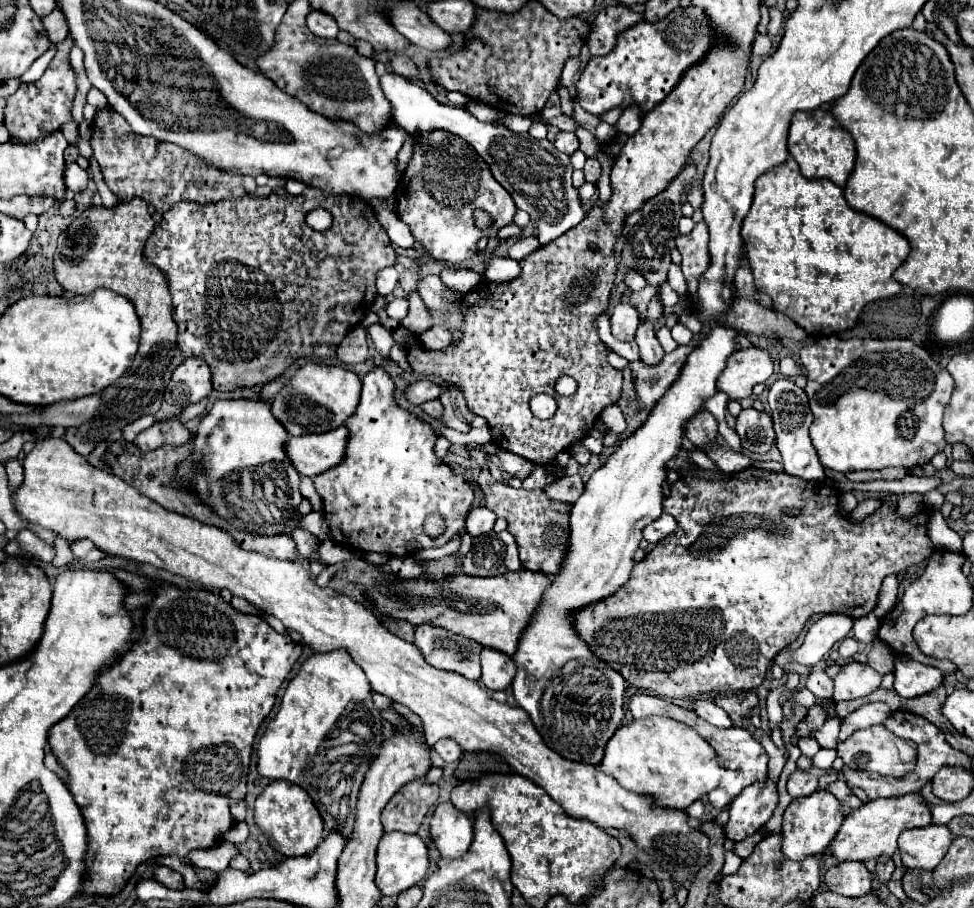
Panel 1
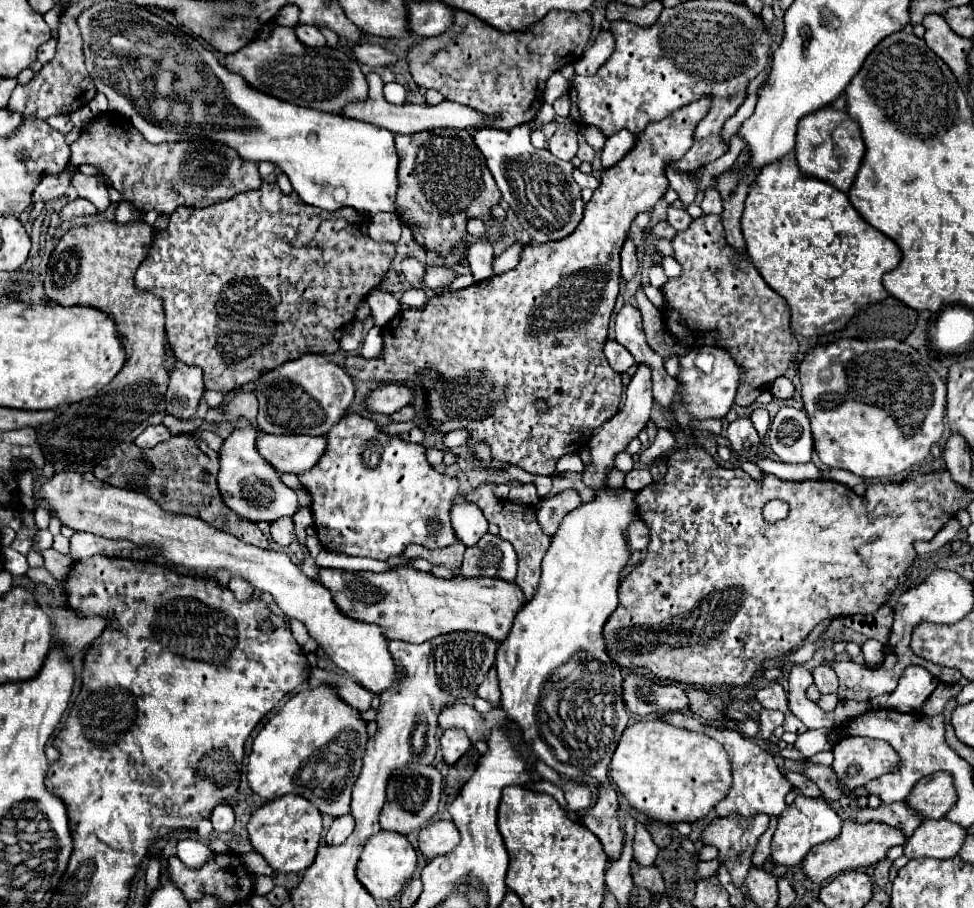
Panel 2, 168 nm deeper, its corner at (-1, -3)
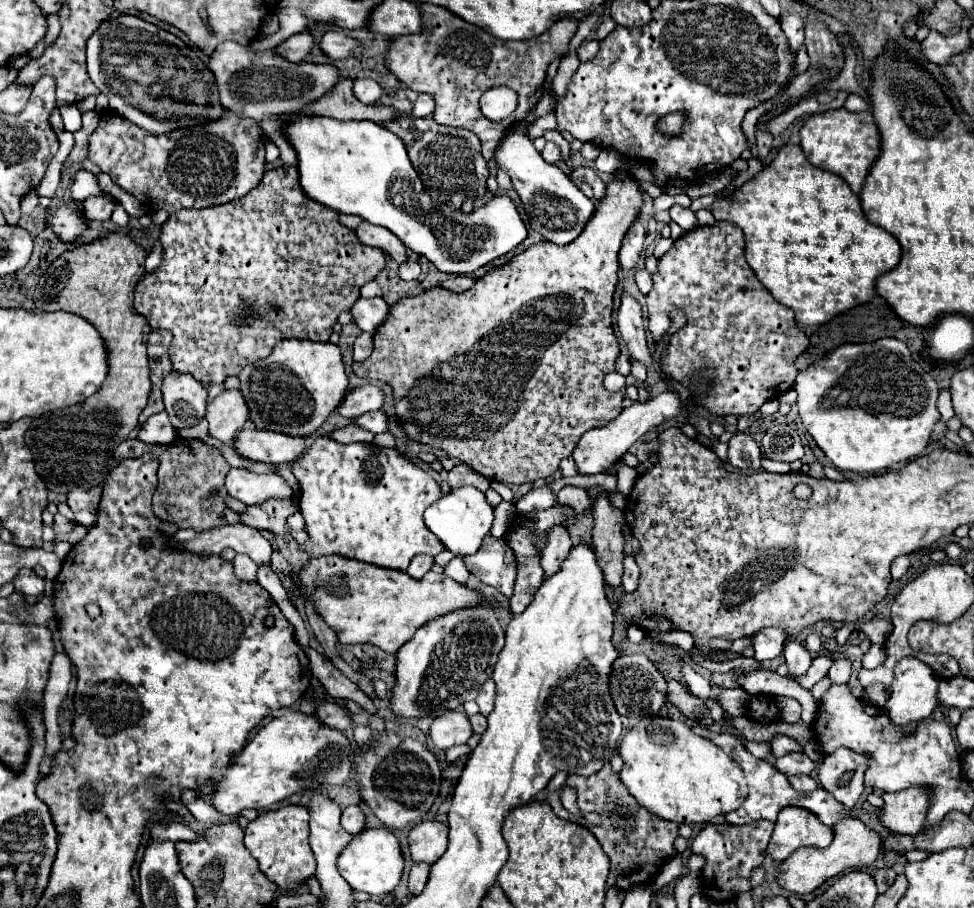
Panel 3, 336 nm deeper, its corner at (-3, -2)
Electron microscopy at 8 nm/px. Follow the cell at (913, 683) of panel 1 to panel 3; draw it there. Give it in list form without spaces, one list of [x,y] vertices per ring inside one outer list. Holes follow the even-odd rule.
[[[912,656],[898,660],[898,666],[894,666],[894,684],[890,686],[890,690],[892,690],[892,696],[886,702],[884,712],[890,716],[892,724],[896,724],[904,732],[904,736],[908,736],[916,728],[916,724],[928,718],[938,706],[938,698],[936,698],[938,678],[934,670]]]

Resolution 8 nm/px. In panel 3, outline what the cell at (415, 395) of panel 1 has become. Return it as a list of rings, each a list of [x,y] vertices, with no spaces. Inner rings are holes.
[[[366,384],[366,386],[350,390],[342,398],[342,404],[338,404],[336,412],[340,416],[344,416],[344,418],[358,418],[358,416],[362,416],[366,412],[380,410],[382,400],[384,400],[384,394],[380,392],[380,388],[376,388],[372,384]]]

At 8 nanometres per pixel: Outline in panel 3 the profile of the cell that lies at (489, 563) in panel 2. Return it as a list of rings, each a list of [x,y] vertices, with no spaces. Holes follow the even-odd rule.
[[[486,536],[482,548],[476,554],[466,556],[464,562],[478,580],[494,586],[506,598],[512,596],[516,578],[516,558],[502,538]]]

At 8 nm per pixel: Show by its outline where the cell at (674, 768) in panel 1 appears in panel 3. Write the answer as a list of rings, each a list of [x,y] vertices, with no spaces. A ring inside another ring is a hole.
[[[650,718],[624,734],[620,744],[624,768],[620,780],[648,812],[676,824],[702,824],[714,816],[738,810],[746,800],[746,778],[742,768],[722,748],[694,734],[684,722]]]

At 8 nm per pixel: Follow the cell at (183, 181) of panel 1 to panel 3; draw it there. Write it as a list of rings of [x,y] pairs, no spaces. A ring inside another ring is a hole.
[[[110,112],[102,114],[98,128],[90,136],[88,158],[96,166],[100,166],[100,170],[108,174],[114,184],[118,184],[122,190],[138,198],[142,208],[150,212],[162,208],[168,214],[174,214],[182,208],[208,208],[216,204],[226,204],[236,198],[242,198],[252,188],[256,188],[264,174],[264,142],[266,140],[256,120],[252,118],[242,120],[242,116],[236,116],[232,112],[224,112],[222,118],[212,120],[208,124],[194,126],[190,128],[190,132],[174,130],[162,136],[142,132],[142,128],[138,128],[130,120]]]

